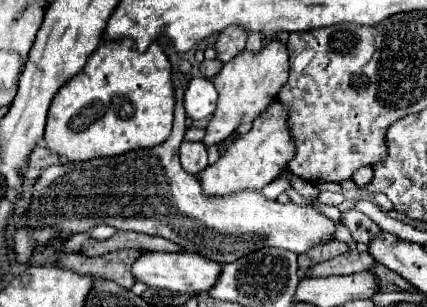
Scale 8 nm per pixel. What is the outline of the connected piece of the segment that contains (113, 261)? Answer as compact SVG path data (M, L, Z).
M124 248L124 250L108 252L106 256L96 256L96 258L84 258L74 252L60 260L60 268L68 268L86 276L104 276L108 280L118 282L124 288L132 288L136 284L136 278L130 272L132 260L140 258L144 252L146 250Z

